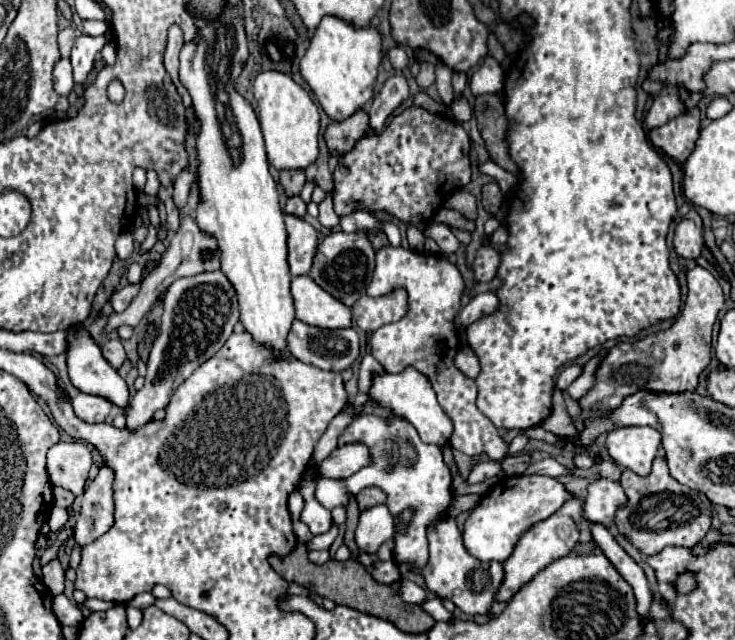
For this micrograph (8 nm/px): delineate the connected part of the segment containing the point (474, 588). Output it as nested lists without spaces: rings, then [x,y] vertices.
[[[442,517],[428,525],[426,529],[428,545],[430,545],[430,557],[424,567],[410,565],[410,569],[424,577],[426,587],[436,593],[440,599],[450,599],[458,609],[462,609],[468,615],[484,615],[488,613],[492,599],[496,595],[496,587],[500,585],[500,579],[504,575],[502,563],[498,561],[478,561],[472,557],[466,547],[462,545],[462,533],[458,531],[452,517]]]

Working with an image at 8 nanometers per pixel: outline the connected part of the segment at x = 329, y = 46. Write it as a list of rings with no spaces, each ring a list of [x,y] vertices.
[[[326,15],[314,31],[310,47],[300,63],[300,73],[314,91],[330,119],[342,121],[374,97],[374,83],[382,59],[382,37],[374,27],[356,29],[352,23]]]

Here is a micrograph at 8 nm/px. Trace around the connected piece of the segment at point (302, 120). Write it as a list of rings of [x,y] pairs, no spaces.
[[[262,71],[254,81],[254,97],[260,107],[260,125],[266,143],[268,161],[276,169],[306,169],[320,155],[320,111],[308,91],[304,91],[290,75],[280,71]]]

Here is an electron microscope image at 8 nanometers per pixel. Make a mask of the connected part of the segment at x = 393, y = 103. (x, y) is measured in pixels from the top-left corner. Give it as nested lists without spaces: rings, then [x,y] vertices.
[[[392,75],[382,91],[374,97],[372,109],[370,109],[370,127],[380,131],[384,121],[388,119],[388,115],[402,103],[408,99],[408,81],[402,75]]]

